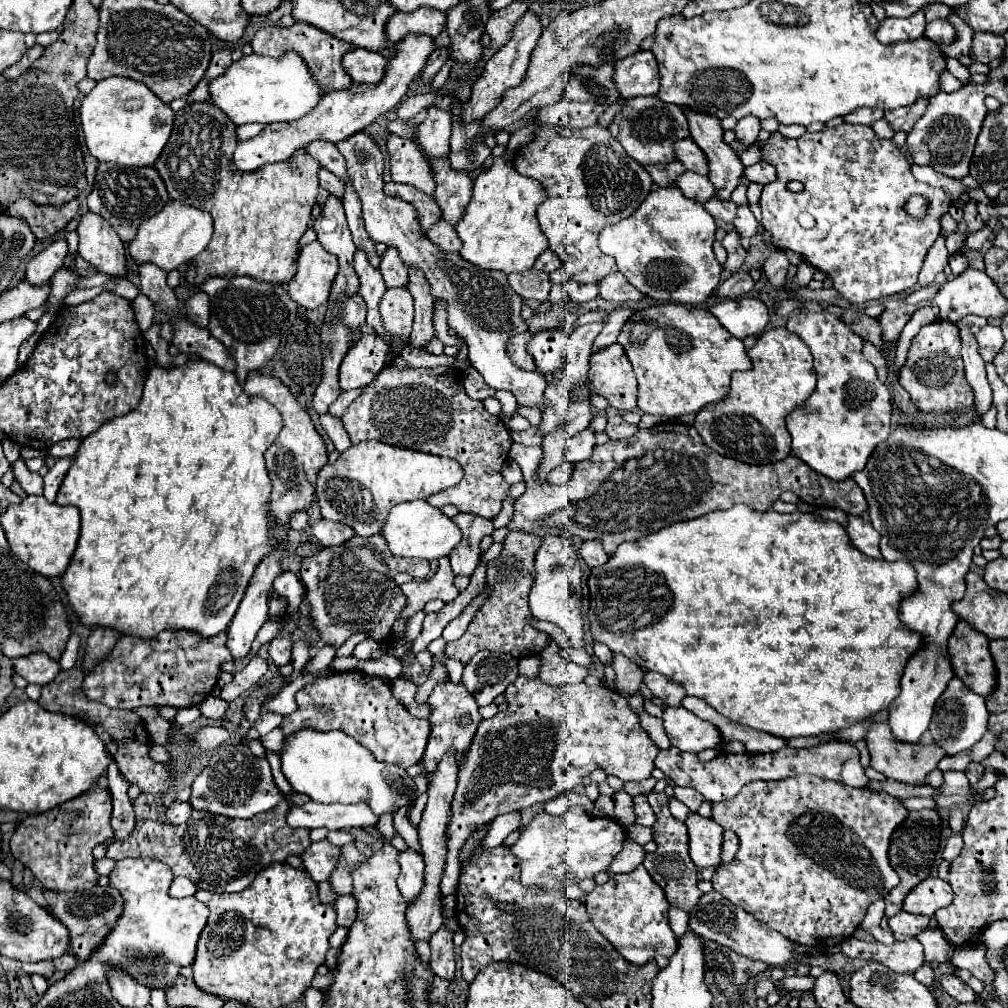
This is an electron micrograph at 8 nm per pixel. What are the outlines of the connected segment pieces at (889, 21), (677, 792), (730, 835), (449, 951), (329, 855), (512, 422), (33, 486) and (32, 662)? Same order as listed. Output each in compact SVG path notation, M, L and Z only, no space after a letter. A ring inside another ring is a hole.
M916 12L914 16L908 18L886 18L878 32L876 38L882 44L894 44L894 42L910 42L910 40L918 40L924 36L924 12Z
M676 786L676 788L674 788L674 796L676 796L682 804L686 804L690 810L698 810L700 804L704 802L702 796L698 796L698 792L694 792L692 788L680 788L680 786Z
M730 830L724 832L724 842L722 842L722 864L730 864L738 852L738 836Z
M444 926L432 936L430 948L432 948L432 962L430 962L432 972L442 980L452 982L456 972L454 942L452 942L452 934Z
M320 840L310 844L310 848L302 854L306 872L314 878L316 883L328 880L338 862L340 848L332 846L328 840Z
M514 412L508 418L508 430L510 432L522 432L522 430L528 430L528 428L530 428L530 422L524 416L520 416L518 412Z
M22 458L12 464L12 472L26 494L42 494L42 476L38 472L30 472Z
M34 652L30 656L14 658L12 662L14 662L16 674L20 674L26 682L38 684L38 686L50 684L60 672L60 664L54 658L46 656L44 652Z

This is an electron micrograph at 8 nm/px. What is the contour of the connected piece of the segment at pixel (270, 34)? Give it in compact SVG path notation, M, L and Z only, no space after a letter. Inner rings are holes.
M294 24L292 28L278 28L278 26L266 26L266 28L260 28L254 38L252 38L252 48L256 54L262 54L262 56L272 56L272 58L280 58L282 52L288 52L288 50L294 50L298 52L312 76L316 78L316 82L320 86L324 86L328 92L330 90L336 90L336 88L346 88L352 84L352 78L346 74L346 70L342 68L340 60L346 52L354 50L352 44L346 44L344 40L334 40L332 36L326 36L324 32L318 32L318 28L310 28L310 24Z

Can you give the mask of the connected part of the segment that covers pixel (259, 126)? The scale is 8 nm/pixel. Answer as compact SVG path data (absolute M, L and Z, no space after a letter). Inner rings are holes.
M249 123L242 126L238 126L236 129L236 135L239 140L248 140L257 136L260 131L265 128L265 124L262 123Z

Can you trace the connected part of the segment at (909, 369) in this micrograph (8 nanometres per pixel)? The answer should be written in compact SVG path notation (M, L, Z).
M936 320L924 326L914 336L906 366L900 372L900 384L910 394L918 410L932 412L932 414L948 414L974 404L972 392L964 378L964 362L960 356L960 348L962 348L962 340L958 328L956 324L950 324L946 320Z

